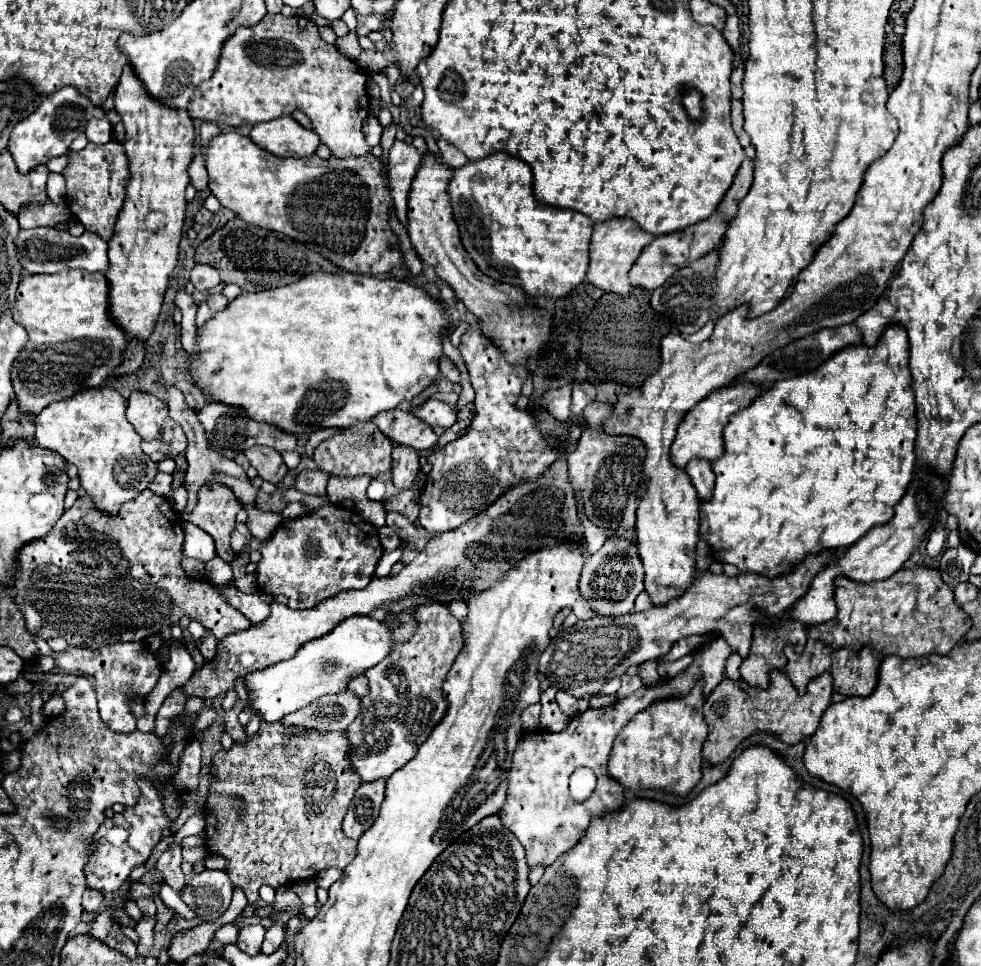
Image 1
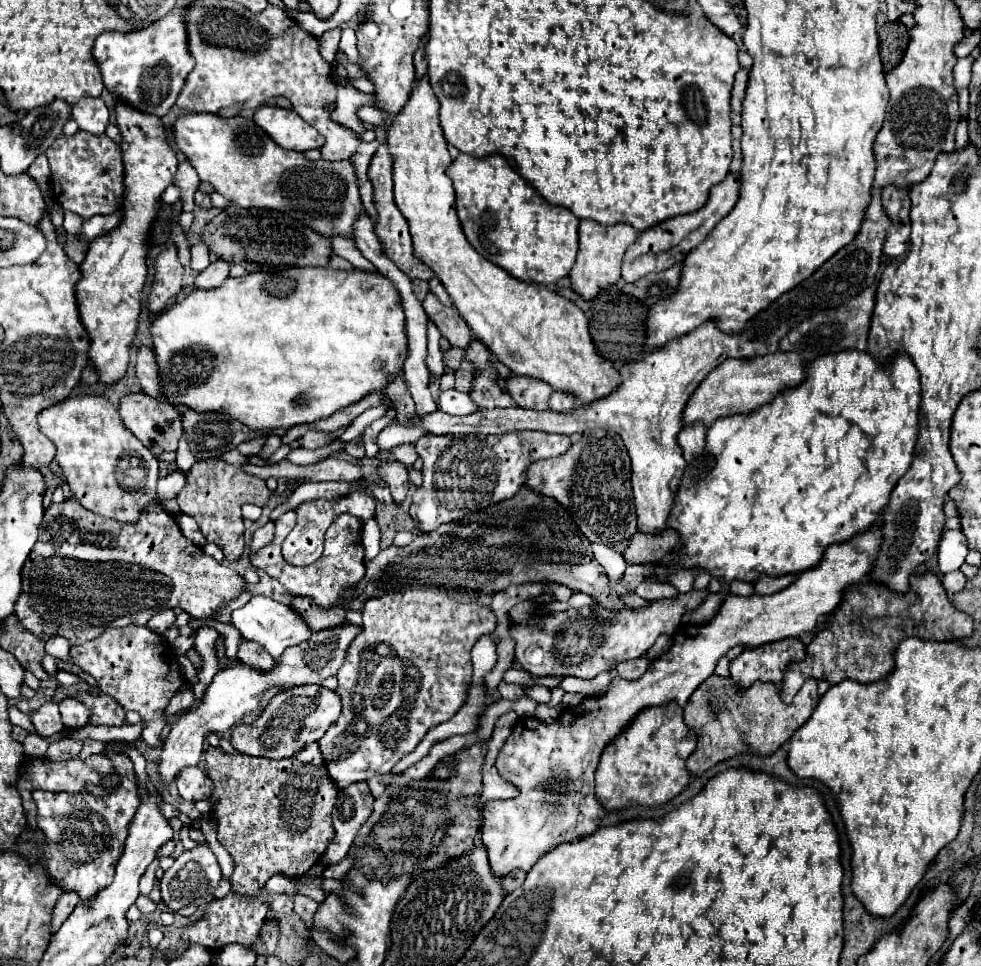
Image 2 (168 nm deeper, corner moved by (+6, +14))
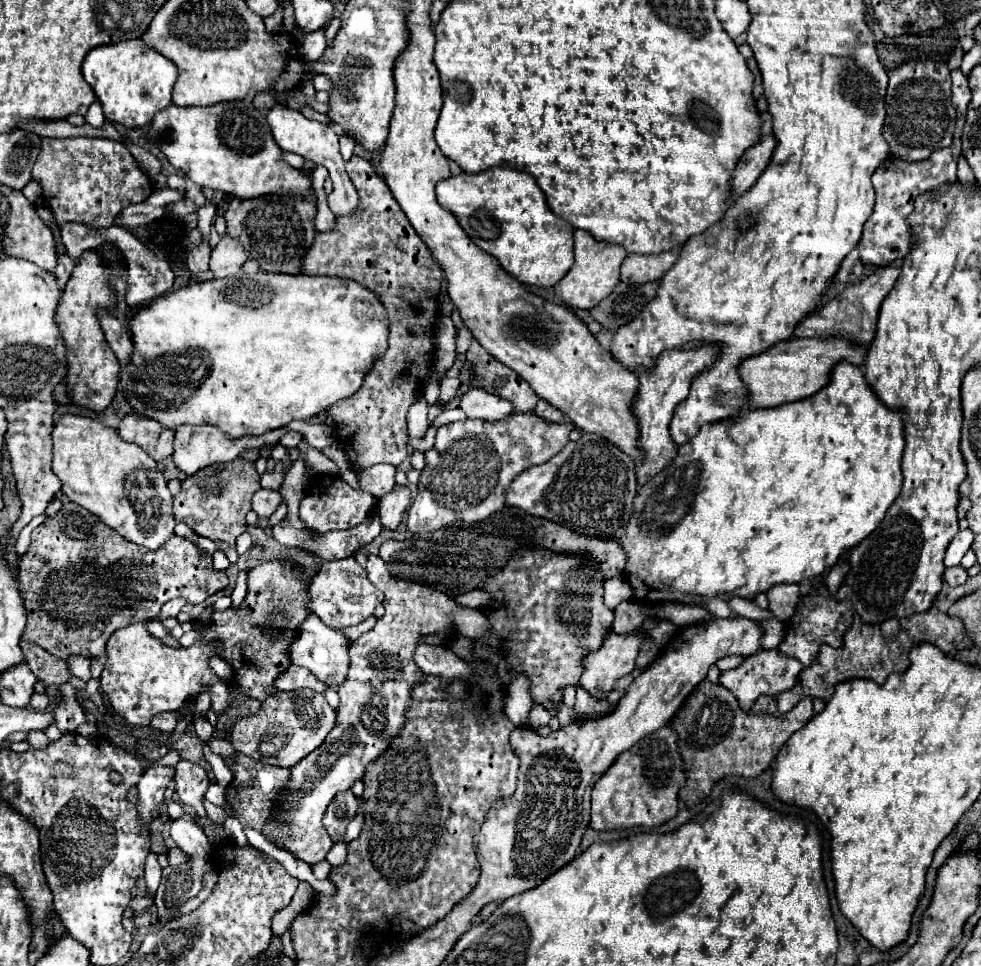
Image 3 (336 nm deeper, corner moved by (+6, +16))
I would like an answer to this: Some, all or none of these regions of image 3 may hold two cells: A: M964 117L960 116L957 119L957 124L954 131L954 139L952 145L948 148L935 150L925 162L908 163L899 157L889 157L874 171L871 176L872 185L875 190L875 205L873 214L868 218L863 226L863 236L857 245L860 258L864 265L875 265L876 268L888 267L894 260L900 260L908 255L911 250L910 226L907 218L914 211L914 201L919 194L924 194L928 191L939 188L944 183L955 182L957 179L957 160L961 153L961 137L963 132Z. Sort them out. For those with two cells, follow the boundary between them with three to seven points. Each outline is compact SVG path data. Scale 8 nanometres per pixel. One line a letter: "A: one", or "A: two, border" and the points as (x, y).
A: one

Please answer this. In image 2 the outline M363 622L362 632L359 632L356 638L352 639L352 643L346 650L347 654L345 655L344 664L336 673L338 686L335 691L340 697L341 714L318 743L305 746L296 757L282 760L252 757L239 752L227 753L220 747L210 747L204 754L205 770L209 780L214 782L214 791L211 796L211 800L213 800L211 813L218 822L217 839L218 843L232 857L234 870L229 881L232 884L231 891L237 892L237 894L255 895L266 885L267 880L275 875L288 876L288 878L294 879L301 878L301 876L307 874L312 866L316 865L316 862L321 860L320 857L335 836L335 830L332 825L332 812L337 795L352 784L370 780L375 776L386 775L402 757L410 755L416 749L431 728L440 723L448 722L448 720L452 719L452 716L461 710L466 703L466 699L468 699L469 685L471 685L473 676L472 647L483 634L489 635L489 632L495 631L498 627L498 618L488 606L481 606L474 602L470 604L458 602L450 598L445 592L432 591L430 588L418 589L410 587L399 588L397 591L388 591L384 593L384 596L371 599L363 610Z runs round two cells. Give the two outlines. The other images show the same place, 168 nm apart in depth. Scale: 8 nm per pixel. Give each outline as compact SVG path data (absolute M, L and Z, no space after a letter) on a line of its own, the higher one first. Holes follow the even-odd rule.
M410 587L399 588L397 591L388 591L384 593L384 596L371 599L363 610L363 622L362 632L359 632L356 638L352 639L352 643L346 650L344 664L336 673L338 686L335 691L340 697L341 714L317 743L319 744L328 779L332 781L340 792L352 784L370 780L375 776L386 775L402 757L410 755L416 749L431 728L440 723L448 722L448 720L452 719L452 716L461 710L466 703L466 699L468 699L469 685L471 685L473 676L472 647L483 634L489 635L489 632L495 631L498 627L498 618L488 606L481 606L474 602L470 604L458 602L450 598L445 592L432 591L430 588L418 589Z
M319 744L305 746L296 757L282 760L227 753L220 747L210 747L203 760L209 780L214 782L211 813L218 822L218 843L228 851L233 861L234 870L229 878L231 891L255 895L272 876L298 879L321 860L335 836L332 812L340 791L328 779Z

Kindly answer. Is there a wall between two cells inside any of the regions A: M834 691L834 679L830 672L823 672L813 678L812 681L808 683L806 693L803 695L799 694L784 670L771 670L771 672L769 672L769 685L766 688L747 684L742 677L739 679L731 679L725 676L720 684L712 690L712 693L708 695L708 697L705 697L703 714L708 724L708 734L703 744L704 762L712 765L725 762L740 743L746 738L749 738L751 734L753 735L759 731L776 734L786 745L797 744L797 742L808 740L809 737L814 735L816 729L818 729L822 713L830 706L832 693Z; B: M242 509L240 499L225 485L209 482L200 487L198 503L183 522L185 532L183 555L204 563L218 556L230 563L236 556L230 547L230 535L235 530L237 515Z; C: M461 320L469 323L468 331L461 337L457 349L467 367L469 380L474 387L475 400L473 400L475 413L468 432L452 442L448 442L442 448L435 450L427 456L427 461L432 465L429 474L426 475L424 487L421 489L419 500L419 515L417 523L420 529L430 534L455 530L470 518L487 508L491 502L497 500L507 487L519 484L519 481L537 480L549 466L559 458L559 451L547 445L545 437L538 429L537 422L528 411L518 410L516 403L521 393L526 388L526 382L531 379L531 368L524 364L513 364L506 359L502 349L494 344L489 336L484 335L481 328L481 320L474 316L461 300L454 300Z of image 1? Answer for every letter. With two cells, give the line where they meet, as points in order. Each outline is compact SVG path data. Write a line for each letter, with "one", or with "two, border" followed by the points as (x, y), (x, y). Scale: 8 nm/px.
A: one
B: two, border (184, 521), (194, 523), (211, 537), (217, 555)
C: one

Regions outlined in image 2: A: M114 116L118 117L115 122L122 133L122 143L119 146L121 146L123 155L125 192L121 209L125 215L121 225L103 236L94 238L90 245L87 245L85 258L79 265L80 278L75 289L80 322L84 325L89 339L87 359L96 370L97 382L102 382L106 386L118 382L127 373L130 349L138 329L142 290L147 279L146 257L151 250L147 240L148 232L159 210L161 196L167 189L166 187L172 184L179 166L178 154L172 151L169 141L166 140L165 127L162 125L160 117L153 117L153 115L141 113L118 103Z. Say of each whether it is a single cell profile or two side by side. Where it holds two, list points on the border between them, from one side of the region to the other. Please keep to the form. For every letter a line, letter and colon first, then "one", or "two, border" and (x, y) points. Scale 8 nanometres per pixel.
A: one

